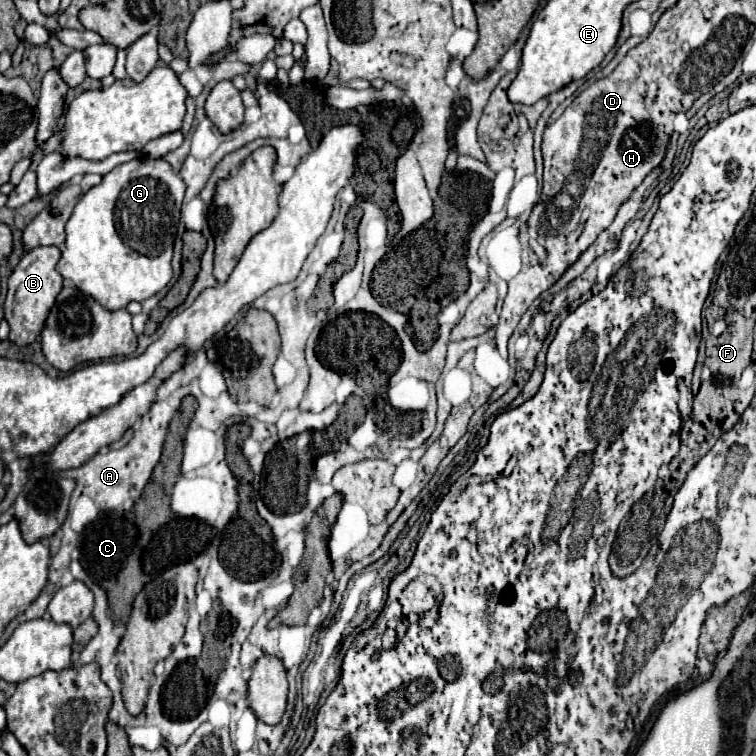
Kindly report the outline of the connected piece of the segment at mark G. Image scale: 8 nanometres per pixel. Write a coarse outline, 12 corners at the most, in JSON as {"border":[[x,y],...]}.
{"border":[[165,160],[85,192],[57,264],[107,310],[173,276],[185,182]]}

